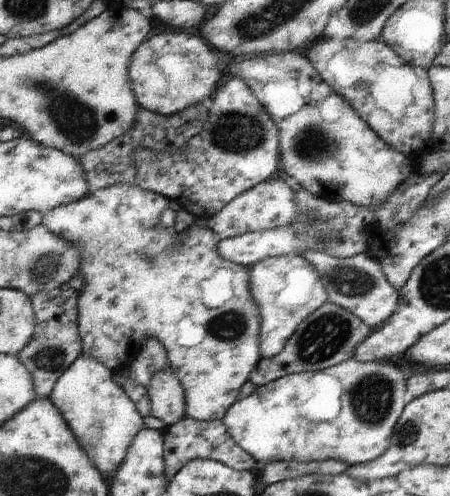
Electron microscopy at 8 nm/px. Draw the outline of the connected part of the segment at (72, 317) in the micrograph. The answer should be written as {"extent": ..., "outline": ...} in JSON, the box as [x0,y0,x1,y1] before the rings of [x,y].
{"extent":[18,288,82,397],"outline":[[[72,288],[37,292],[30,297],[35,316],[33,336],[29,344],[18,352],[18,359],[33,377],[33,390],[39,397],[49,397],[62,372],[69,368],[82,353],[77,324],[77,291]]]}

